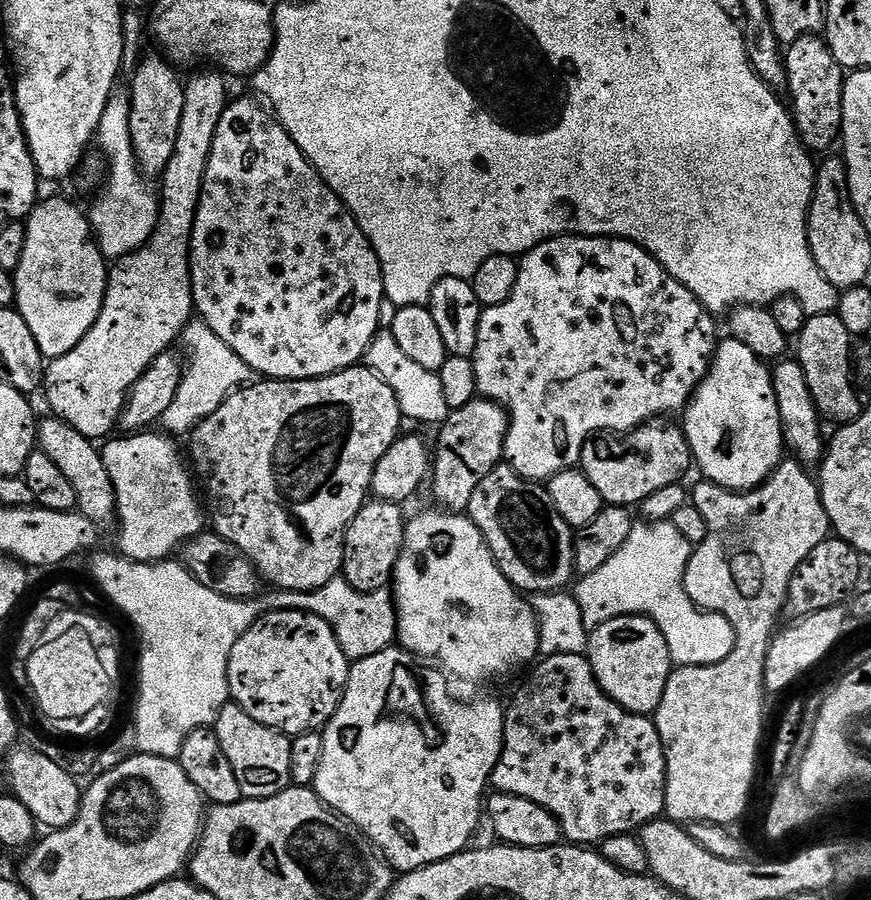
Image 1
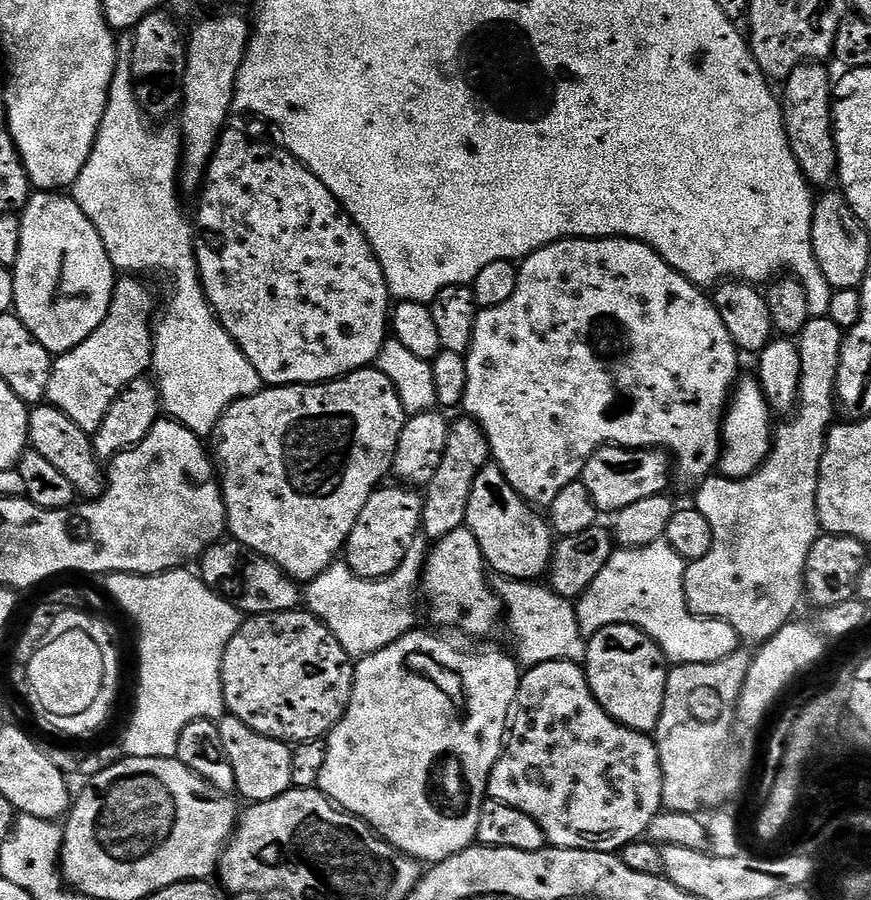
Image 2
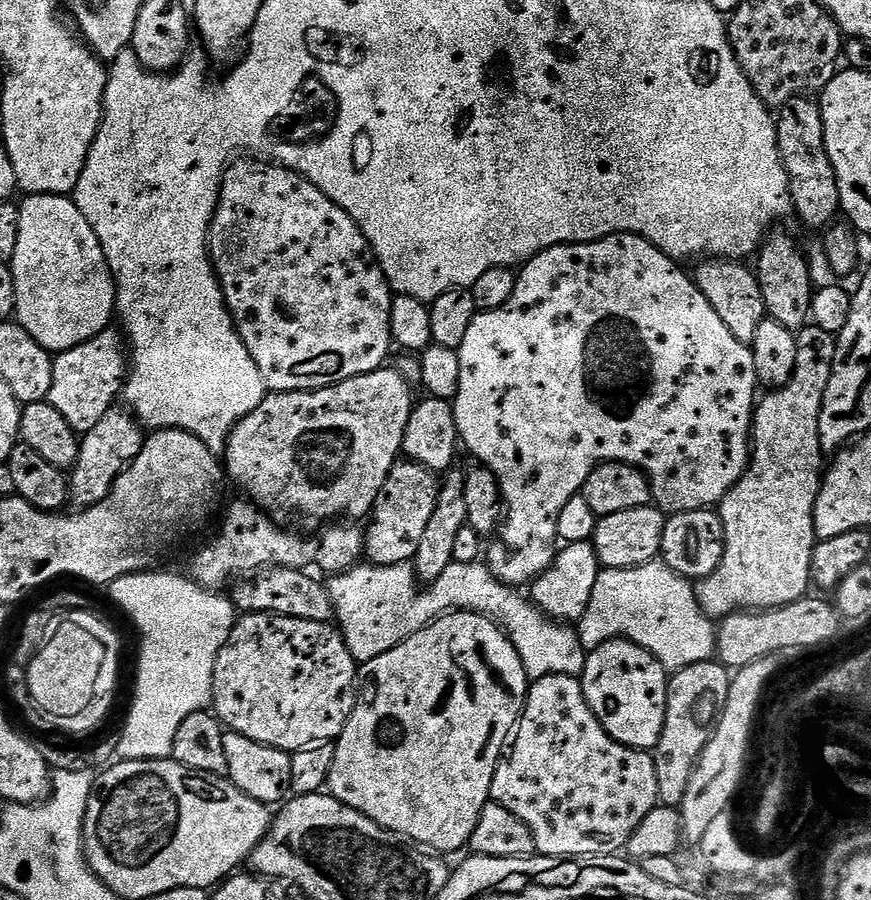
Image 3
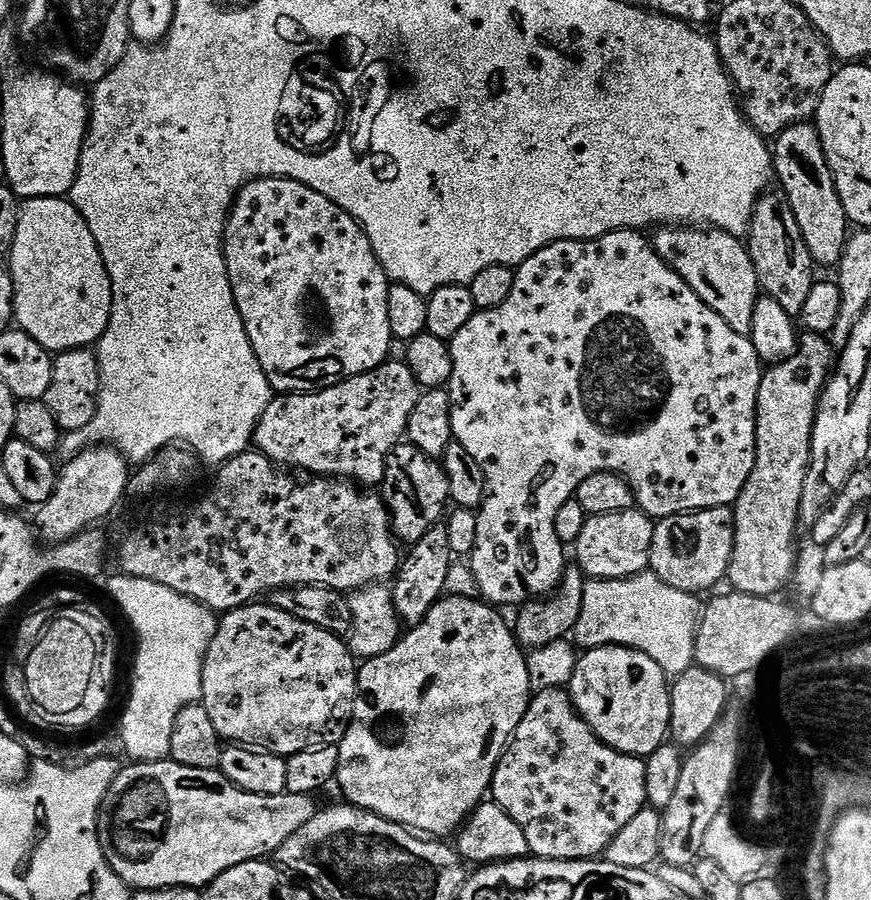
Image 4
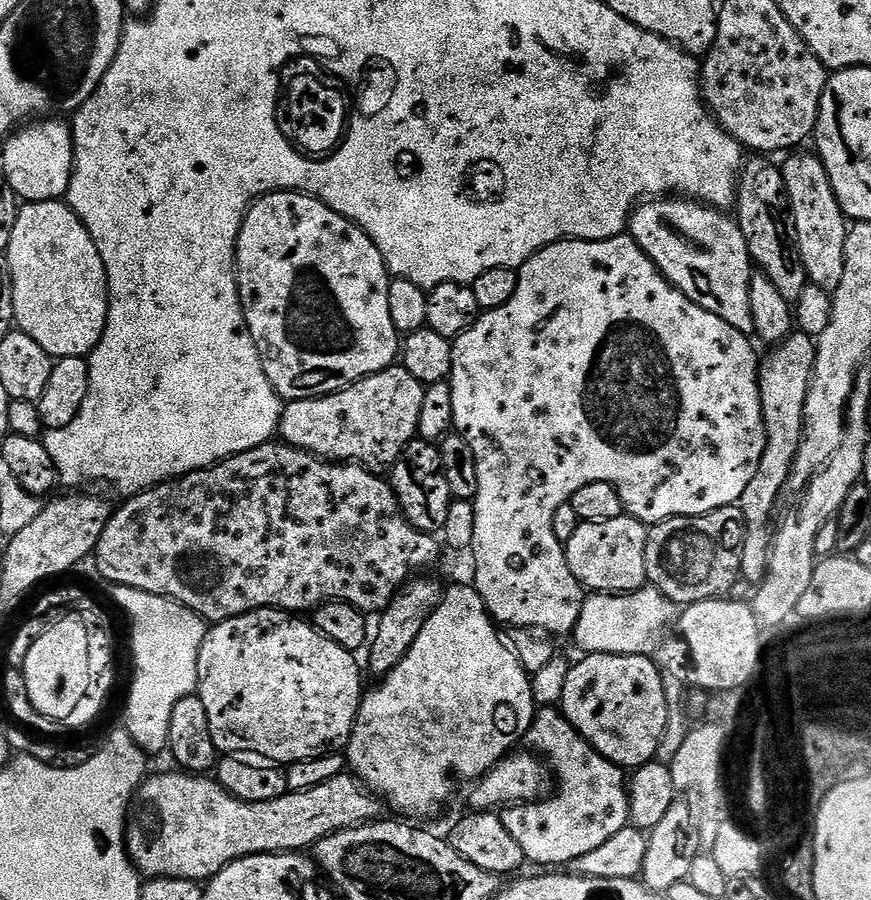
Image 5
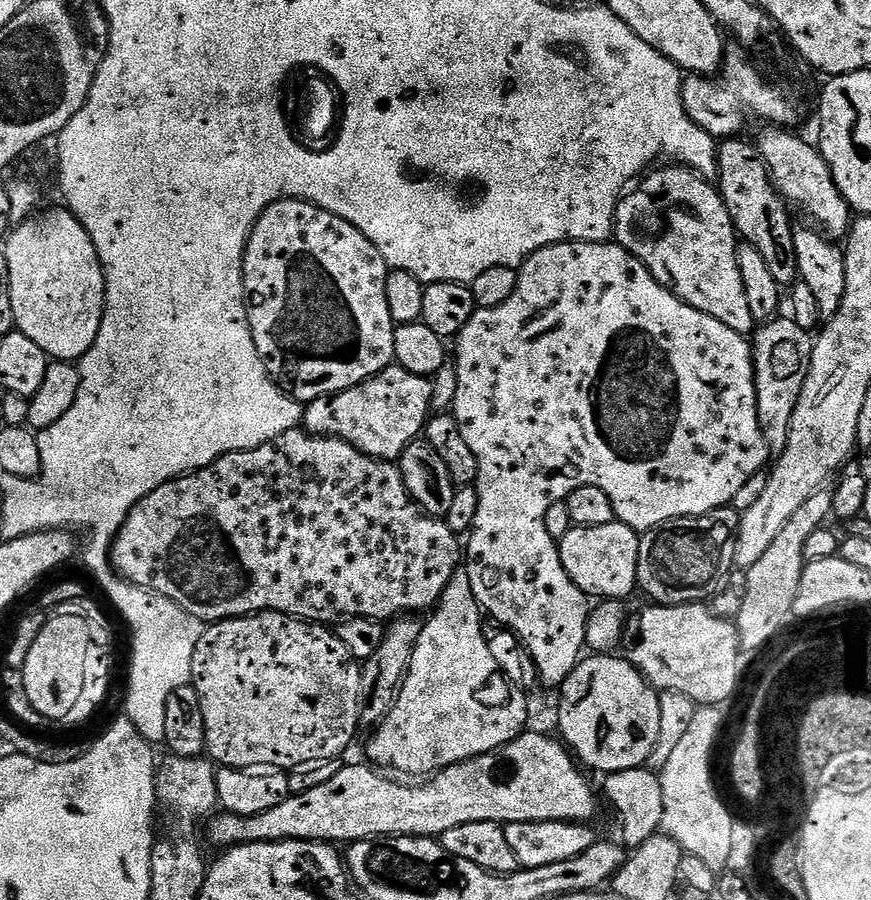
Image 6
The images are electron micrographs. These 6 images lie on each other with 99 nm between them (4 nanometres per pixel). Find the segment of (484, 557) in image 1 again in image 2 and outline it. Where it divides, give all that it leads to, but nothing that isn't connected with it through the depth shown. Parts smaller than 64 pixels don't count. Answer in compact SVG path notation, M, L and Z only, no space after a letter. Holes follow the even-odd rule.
M467 526L446 534L446 538L431 545L424 562L422 588L425 593L429 592L428 600L432 605L428 612L437 629L457 628L468 636L488 636L499 624L501 627L500 597L490 580L488 584L487 575L482 550Z

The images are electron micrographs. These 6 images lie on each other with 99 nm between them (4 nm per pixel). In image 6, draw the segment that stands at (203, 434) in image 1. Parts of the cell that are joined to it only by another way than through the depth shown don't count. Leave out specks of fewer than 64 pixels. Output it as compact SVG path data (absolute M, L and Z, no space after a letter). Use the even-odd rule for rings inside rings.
M389 366L358 386L307 401L302 424L314 436L336 436L362 450L362 454L396 462L402 450L423 433L431 412L431 379L410 374L410 370L399 366Z

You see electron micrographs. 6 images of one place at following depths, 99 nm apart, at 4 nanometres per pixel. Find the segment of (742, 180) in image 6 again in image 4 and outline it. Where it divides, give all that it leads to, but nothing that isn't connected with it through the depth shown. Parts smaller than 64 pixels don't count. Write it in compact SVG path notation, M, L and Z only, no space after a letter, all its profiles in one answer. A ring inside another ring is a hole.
M769 190L760 197L748 227L746 243L750 258L754 262L754 270L758 274L761 293L774 298L777 303L781 304L782 310L794 318L799 317L802 307L806 306L807 295L810 294L814 283L814 275L812 276L814 265L810 250L806 250L802 230L798 230L798 218L794 218L794 210L790 210L790 202L784 196L783 191Z

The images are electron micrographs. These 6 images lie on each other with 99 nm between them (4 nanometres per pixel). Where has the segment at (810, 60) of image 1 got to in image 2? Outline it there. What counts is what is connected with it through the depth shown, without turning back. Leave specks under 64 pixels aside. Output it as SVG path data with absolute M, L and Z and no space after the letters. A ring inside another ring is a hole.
M823 63L803 64L798 66L783 81L784 125L790 142L790 150L794 150L794 158L798 158L798 166L809 184L824 190L828 184L837 179L838 154L836 153L836 138L832 134L832 90L833 77L828 77Z

